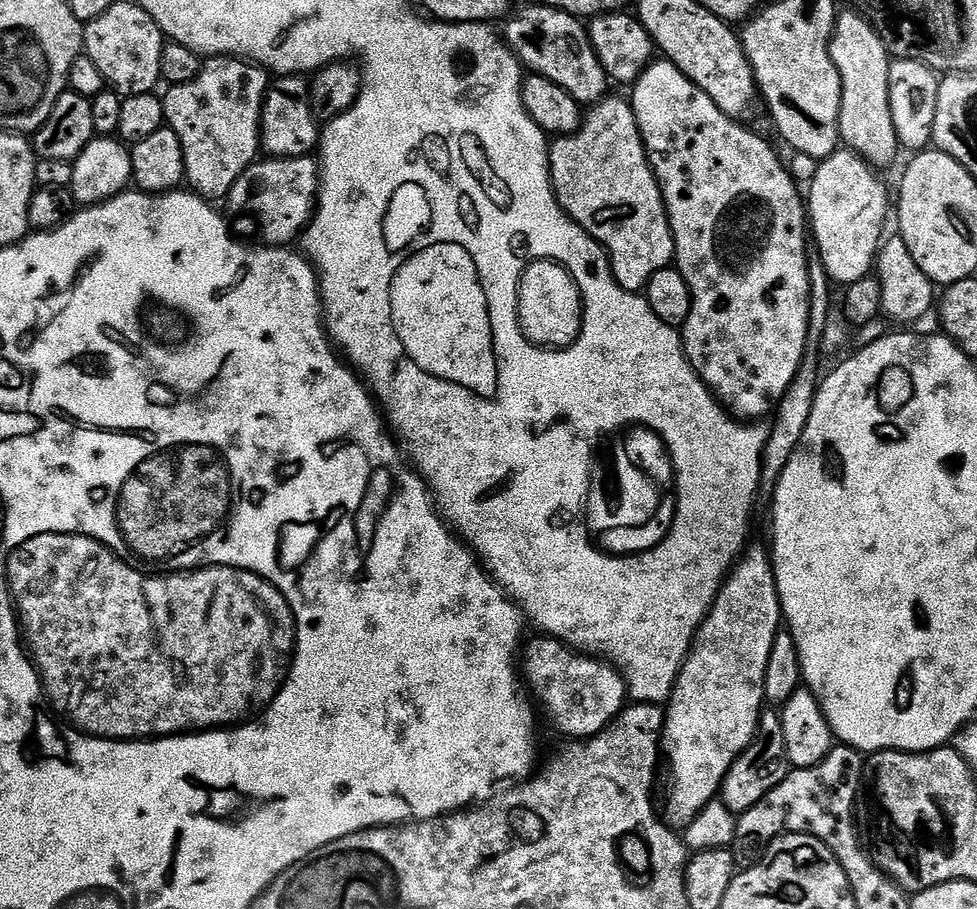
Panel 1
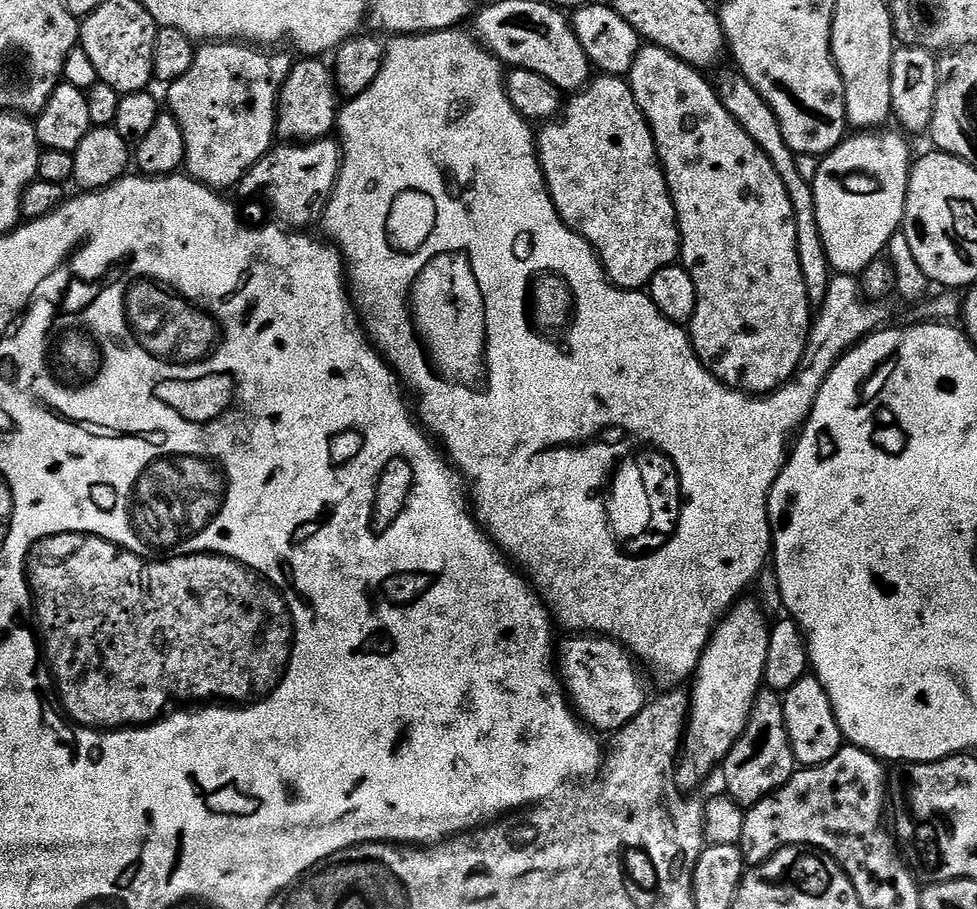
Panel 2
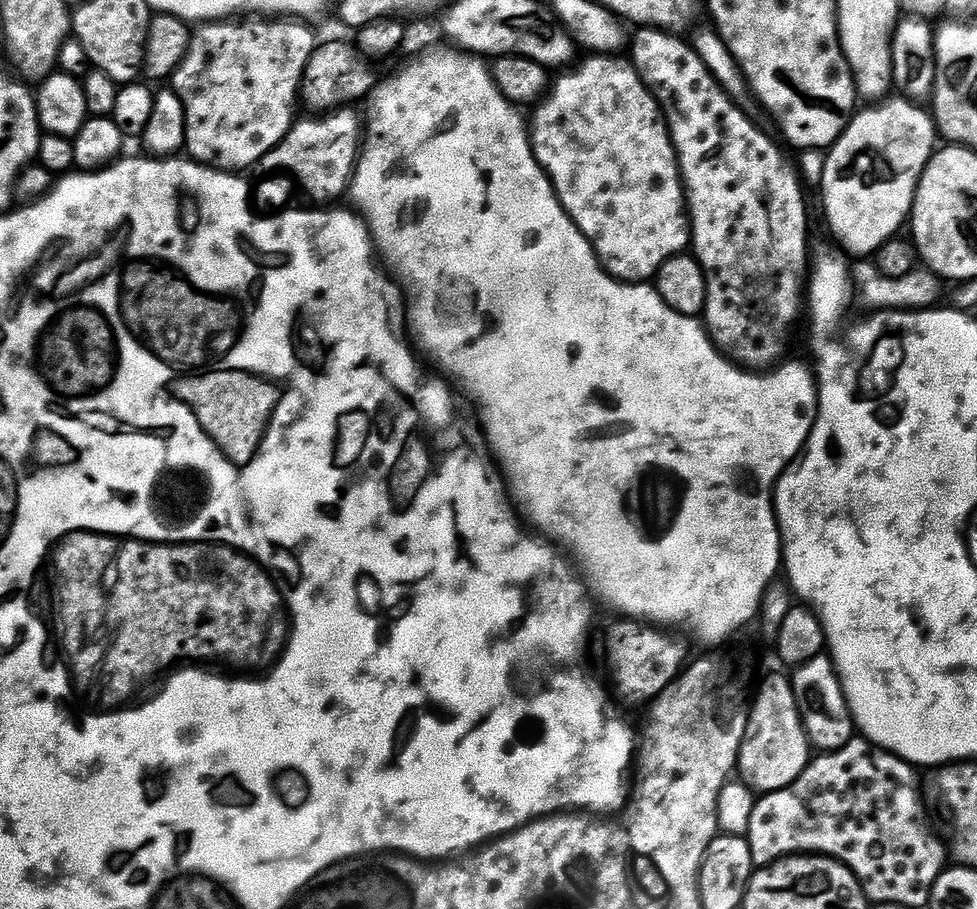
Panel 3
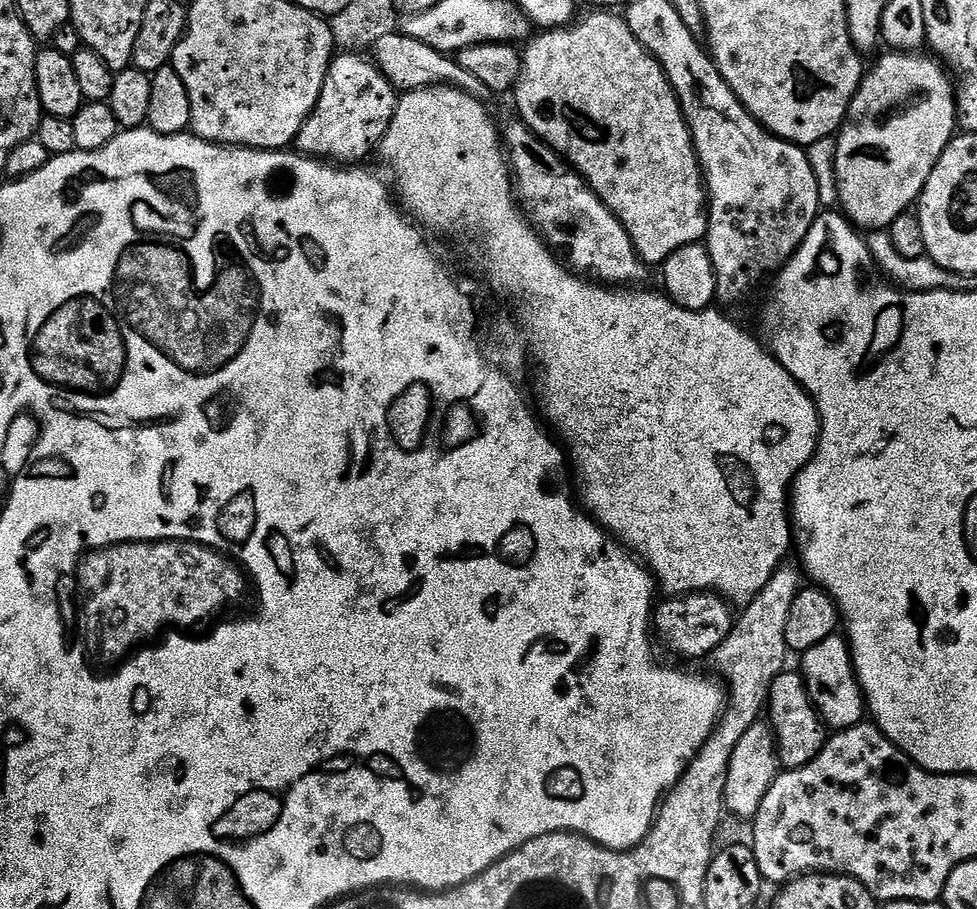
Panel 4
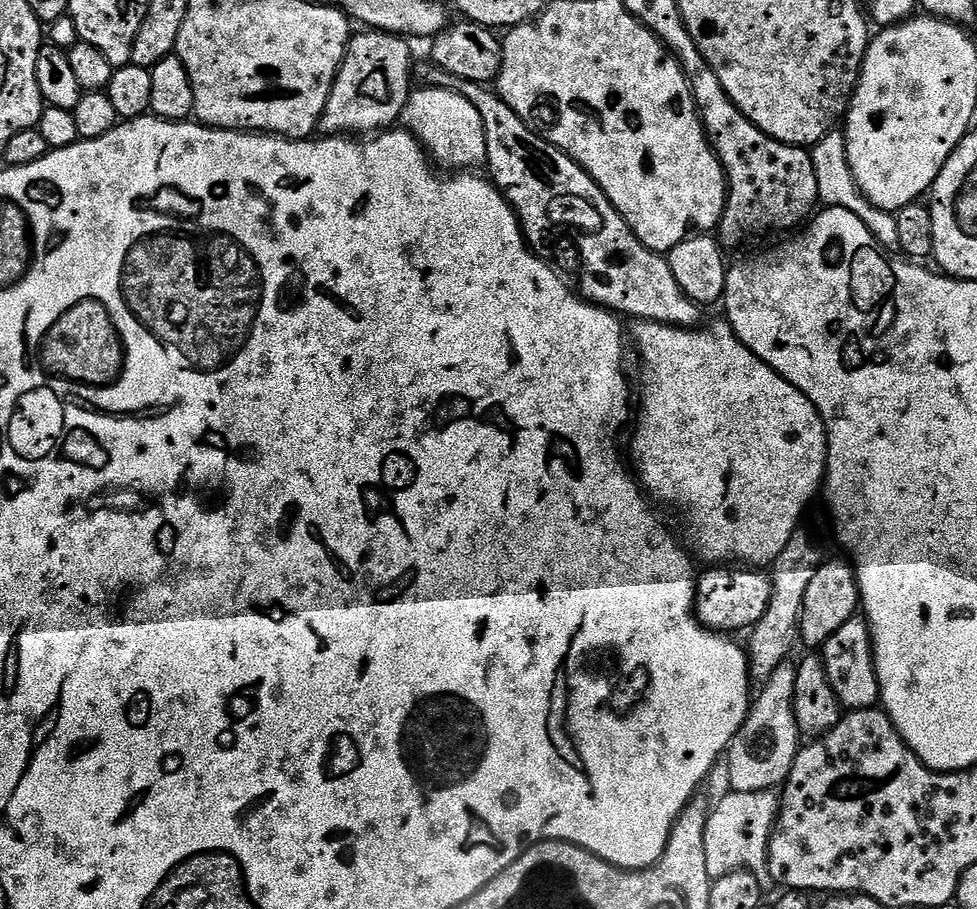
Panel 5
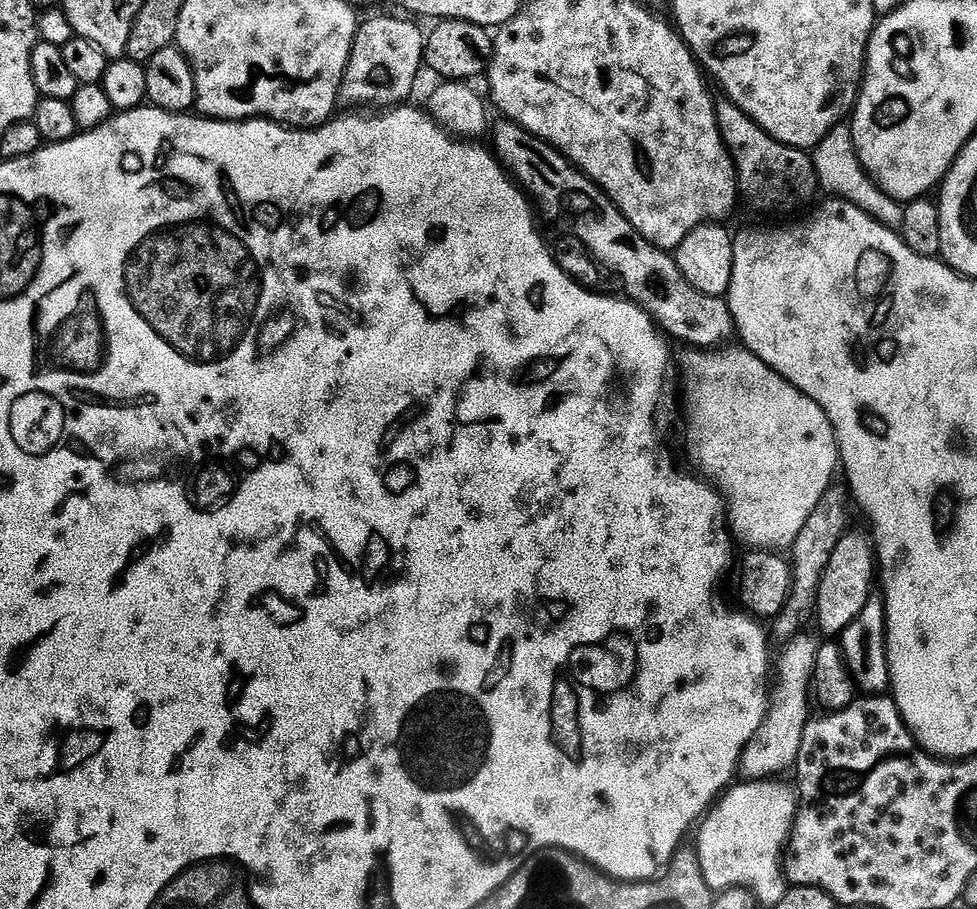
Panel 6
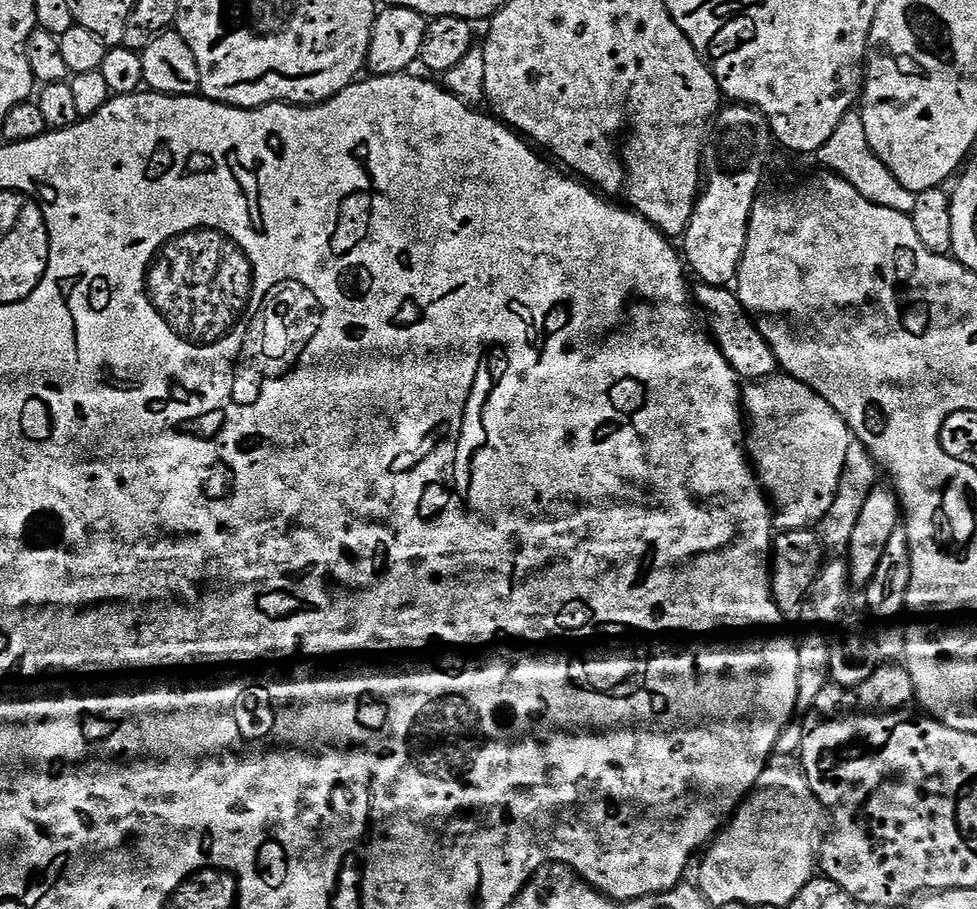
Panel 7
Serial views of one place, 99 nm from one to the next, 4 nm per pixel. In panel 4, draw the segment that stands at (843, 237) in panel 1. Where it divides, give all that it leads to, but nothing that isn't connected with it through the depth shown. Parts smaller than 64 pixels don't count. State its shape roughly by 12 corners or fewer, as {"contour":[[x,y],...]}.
{"contour":[[895,50],[835,137],[860,230],[919,201],[958,132],[953,77]]}

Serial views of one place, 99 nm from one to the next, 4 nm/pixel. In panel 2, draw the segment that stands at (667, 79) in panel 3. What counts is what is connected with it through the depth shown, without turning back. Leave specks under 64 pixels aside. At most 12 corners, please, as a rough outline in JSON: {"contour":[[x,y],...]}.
{"contour":[[630,73],[694,278],[697,356],[795,377],[814,308],[795,208],[705,73]]}

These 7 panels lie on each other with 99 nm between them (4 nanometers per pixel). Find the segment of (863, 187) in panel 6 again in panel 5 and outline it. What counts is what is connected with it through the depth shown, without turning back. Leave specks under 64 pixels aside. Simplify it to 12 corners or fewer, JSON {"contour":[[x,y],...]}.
{"contour":[[843,131],[811,145],[819,203],[850,210],[882,247],[899,249],[895,215],[850,170]]}

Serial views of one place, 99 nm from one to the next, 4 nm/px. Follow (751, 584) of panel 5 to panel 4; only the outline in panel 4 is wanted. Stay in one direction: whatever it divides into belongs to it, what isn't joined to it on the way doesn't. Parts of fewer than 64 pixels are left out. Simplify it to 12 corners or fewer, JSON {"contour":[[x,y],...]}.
{"contour":[[672,596],[654,628],[680,656],[711,657],[732,633],[729,601]]}

